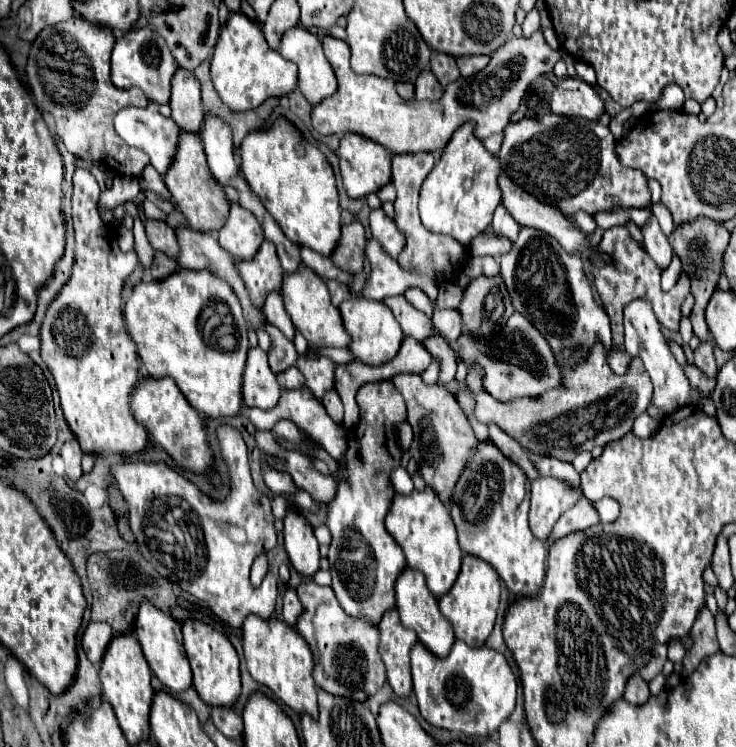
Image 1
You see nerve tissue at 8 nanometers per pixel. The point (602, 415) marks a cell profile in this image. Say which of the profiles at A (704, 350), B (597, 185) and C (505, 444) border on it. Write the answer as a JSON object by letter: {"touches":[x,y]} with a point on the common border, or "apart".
{"A":"apart","B":"apart","C":{"touches":[509,436]}}

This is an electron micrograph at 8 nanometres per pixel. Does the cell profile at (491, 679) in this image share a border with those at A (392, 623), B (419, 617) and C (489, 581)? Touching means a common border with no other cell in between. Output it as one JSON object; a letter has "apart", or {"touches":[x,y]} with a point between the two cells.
{"A":{"touches":[410,666]},"B":{"touches":[432,651]},"C":{"touches":[468,645]}}

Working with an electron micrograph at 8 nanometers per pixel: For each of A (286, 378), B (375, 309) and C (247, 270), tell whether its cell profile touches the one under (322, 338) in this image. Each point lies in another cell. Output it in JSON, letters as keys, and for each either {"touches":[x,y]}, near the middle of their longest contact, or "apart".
{"A":"apart","B":{"touches":[344,327]},"C":{"touches":[282,282]}}

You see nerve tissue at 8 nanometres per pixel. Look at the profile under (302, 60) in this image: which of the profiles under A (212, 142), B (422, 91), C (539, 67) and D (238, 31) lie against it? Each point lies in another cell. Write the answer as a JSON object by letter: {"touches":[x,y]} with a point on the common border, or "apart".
{"A":"apart","B":"apart","C":{"touches":[332,70]},"D":{"touches":[292,62]}}

